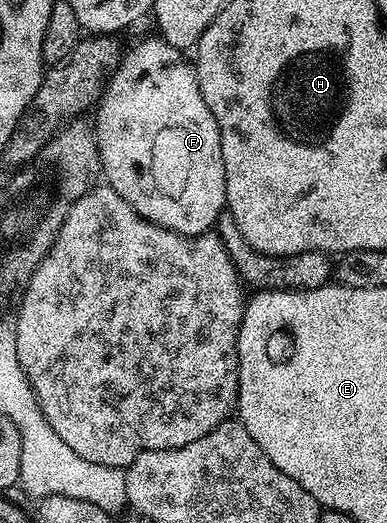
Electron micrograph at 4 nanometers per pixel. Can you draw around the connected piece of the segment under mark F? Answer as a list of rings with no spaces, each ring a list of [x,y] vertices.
[[[152,36],[152,38],[145,39],[144,42],[137,43],[132,50],[130,47],[124,53],[123,61],[115,69],[111,79],[107,81],[107,89],[103,91],[103,96],[99,99],[97,109],[94,111],[96,114],[95,118],[93,117],[93,125],[99,145],[99,165],[106,185],[112,186],[117,192],[117,196],[121,196],[125,200],[125,204],[129,204],[133,208],[133,212],[137,212],[145,220],[149,220],[161,228],[169,228],[173,232],[183,234],[186,238],[195,238],[198,234],[208,233],[218,223],[221,215],[225,213],[227,205],[225,164],[221,160],[221,132],[217,128],[217,120],[213,120],[213,112],[209,112],[209,108],[201,96],[201,88],[195,75],[194,65],[188,59],[186,62],[183,58],[186,58],[184,51],[173,48],[158,36]]]

